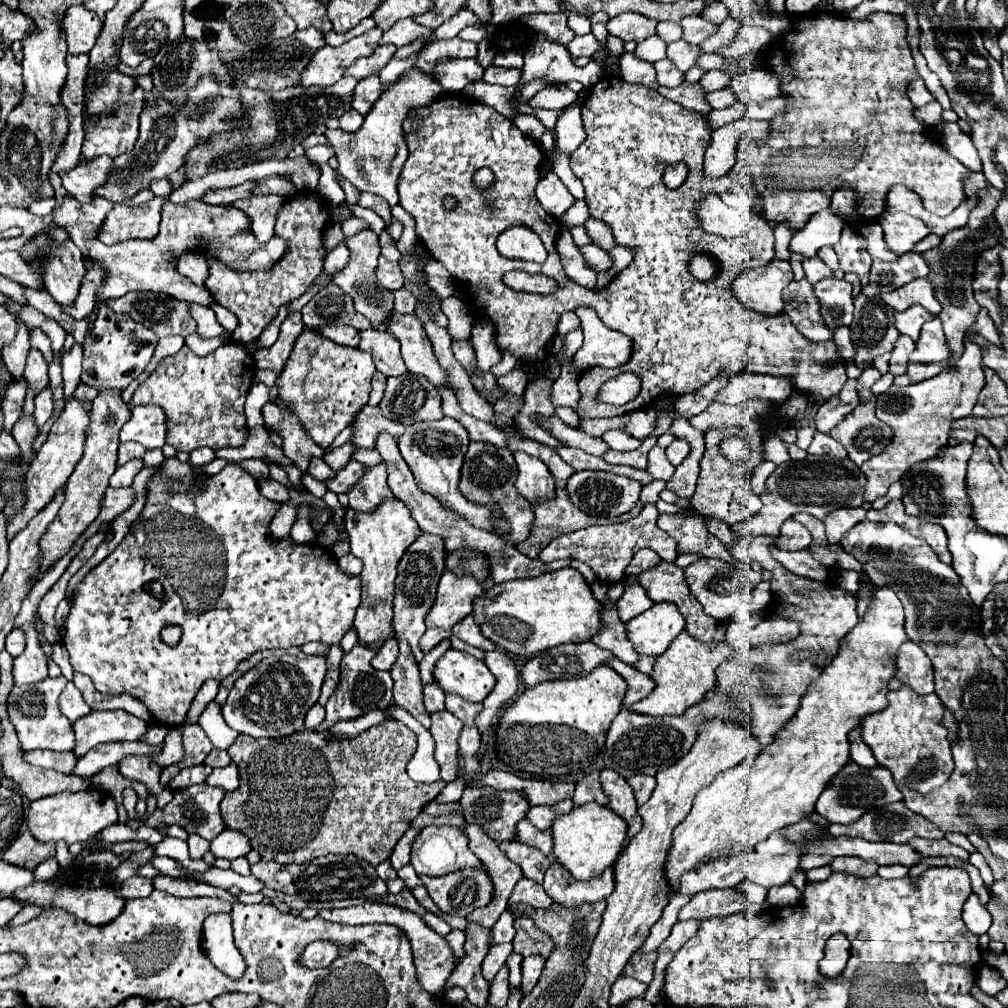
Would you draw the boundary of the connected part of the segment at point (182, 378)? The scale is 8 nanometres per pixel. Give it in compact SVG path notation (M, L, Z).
M227 343L199 357L189 347L165 357L151 377L133 393L133 405L159 405L167 415L167 443L191 453L197 447L241 447L247 439L243 403L253 383L253 355L243 343Z

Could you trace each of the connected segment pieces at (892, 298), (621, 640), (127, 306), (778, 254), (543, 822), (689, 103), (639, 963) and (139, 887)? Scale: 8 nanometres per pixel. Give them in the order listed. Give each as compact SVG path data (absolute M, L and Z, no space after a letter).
M925 277L913 279L905 287L899 287L897 291L881 295L881 299L889 307L893 307L895 311L905 311L911 305L921 305L921 307L925 307L933 315L937 315L941 311L941 305L939 305L939 301L933 295L933 285Z
M603 603L603 609L601 609L601 629L597 635L593 635L591 641L595 645L611 651L623 663L633 665L639 659L639 655L633 651L633 645L627 643L625 623L621 623L617 611L611 609L607 603Z
M131 291L119 299L109 299L107 307L115 313L125 313L151 329L157 337L195 333L195 321L189 315L189 303L181 303L169 295L153 291Z
M781 223L775 229L775 257L771 263L767 265L759 265L755 269L745 269L733 283L731 283L731 291L733 295L747 307L751 307L753 311L761 313L761 315L779 315L783 311L783 299L781 299L781 291L793 281L793 271L789 265L789 243L791 243L791 231Z
M565 799L565 801L559 801L555 805L537 805L537 807L529 807L525 817L541 831L549 831L549 823L561 815L561 813L569 813L569 809L573 809L573 803L571 799Z
M681 83L675 89L657 87L657 91L663 97L667 97L669 101L675 101L675 103L683 105L685 109L691 109L691 111L697 111L697 113L707 113L711 109L705 101L705 93L703 93L699 83Z
M637 949L631 959L627 961L625 969L623 969L623 975L627 977L633 977L641 983L651 983L653 979L653 963L657 959L657 953L651 951L651 953L643 953L641 949Z
M135 875L127 881L121 883L121 887L115 889L115 893L123 899L135 899L135 897L147 897L153 891L153 879L143 877L143 875Z

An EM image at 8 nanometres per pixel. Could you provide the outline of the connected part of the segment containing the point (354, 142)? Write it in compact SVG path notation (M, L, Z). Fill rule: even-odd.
M413 69L399 83L391 85L379 97L379 101L373 105L371 113L365 117L367 131L347 133L347 131L341 131L341 129L327 129L325 137L329 139L331 147L335 149L337 159L341 159L341 163L343 163L341 169L339 169L339 175L349 179L359 191L381 195L389 201L391 207L395 207L399 203L397 179L399 179L401 167L407 159L407 147L405 147L405 141L401 139L401 123L408 116L409 109L434 103L442 97L442 93L443 87L439 83L435 83L427 75ZM345 163L357 163L357 167L355 165L345 165Z

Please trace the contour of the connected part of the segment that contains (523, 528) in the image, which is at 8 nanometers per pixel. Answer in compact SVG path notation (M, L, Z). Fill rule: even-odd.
M471 441L461 473L463 475L461 475L459 487L461 487L461 493L465 493L469 501L477 501L481 505L499 503L499 507L503 511L501 513L503 519L507 519L511 523L511 533L501 535L501 537L505 537L505 541L513 541L513 543L525 541L529 535L529 527L533 523L533 511L531 511L531 503L527 499L523 499L515 489L517 467L515 467L513 453L509 449L501 449L491 443Z

